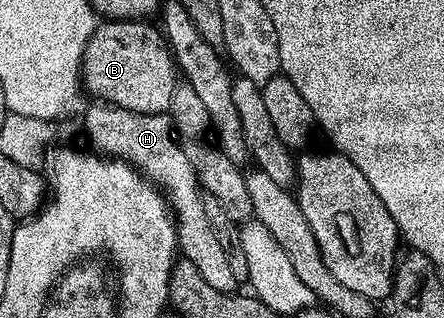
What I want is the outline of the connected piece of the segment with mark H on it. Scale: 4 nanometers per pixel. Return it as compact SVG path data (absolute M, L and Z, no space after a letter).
M108 102L90 103L83 113L83 119L85 132L94 144L92 147L100 155L132 164L142 176L152 180L163 190L175 217L177 240L184 259L191 261L195 270L199 270L199 274L203 274L204 280L215 286L215 290L237 292L239 278L229 261L230 253L225 252L212 222L209 221L209 212L205 209L206 197L198 185L197 172L185 149L175 139L172 119L164 112L143 114Z

